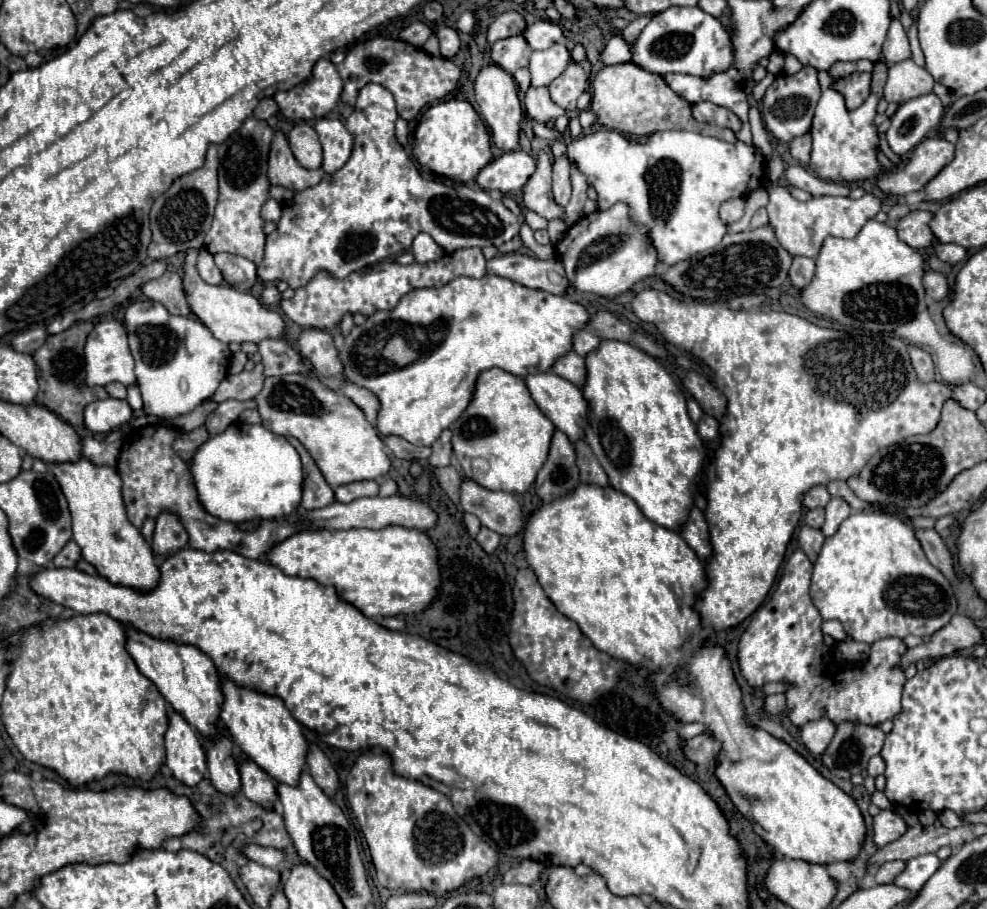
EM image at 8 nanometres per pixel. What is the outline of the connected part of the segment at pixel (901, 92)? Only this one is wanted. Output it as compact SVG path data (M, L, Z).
M906 59L902 63L890 65L884 97L888 103L890 101L902 103L902 101L910 101L914 97L932 93L932 87L934 87L932 75L926 69L918 67L912 59Z

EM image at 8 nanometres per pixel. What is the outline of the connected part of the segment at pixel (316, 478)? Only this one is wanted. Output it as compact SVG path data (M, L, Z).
M288 437L288 441L294 445L294 449L300 453L302 457L302 467L304 467L304 495L302 495L302 507L312 511L312 509L322 509L330 503L336 501L334 497L334 489L328 485L328 481L324 479L322 471L318 469L318 465L314 463L314 459L310 457L310 453L306 451L306 447L294 439Z

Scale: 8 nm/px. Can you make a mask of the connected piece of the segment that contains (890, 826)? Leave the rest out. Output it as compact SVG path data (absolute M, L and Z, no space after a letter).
M880 811L878 815L872 817L872 839L878 847L898 839L898 835L902 835L902 831L906 829L908 827L904 819L894 811Z

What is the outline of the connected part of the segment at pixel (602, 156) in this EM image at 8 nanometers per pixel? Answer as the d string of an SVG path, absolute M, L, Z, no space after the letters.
M600 129L590 135L580 135L568 143L568 159L588 179L598 193L598 209L606 211L612 205L626 203L628 217L634 225L648 227L648 237L658 253L658 261L664 267L672 267L680 261L694 257L706 249L716 247L726 235L718 209L724 201L734 197L746 197L750 191L762 187L764 181L764 157L754 145L726 143L716 137L692 133L692 131L660 131L652 133L648 141L638 143L626 139L612 129Z

